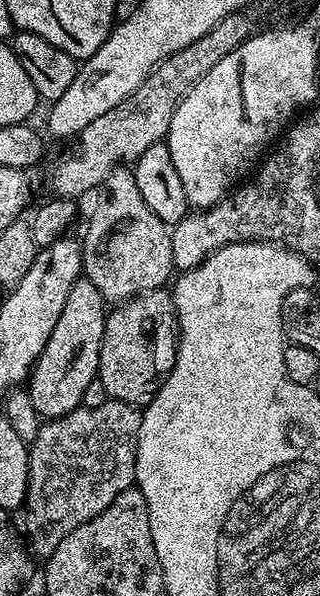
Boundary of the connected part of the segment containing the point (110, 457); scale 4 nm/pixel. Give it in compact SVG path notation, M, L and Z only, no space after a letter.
M108 399L101 407L95 407L94 409L78 407L67 415L54 417L42 424L39 435L35 435L35 439L29 445L29 486L27 487L27 495L25 496L23 506L23 514L25 513L25 529L23 525L23 533L27 538L28 548L31 550L34 558L47 559L53 554L55 547L59 547L59 543L63 543L63 539L67 539L67 535L71 531L75 531L75 527L79 527L83 523L95 519L95 515L99 515L99 511L103 511L108 507L115 499L115 495L119 495L125 489L134 488L137 480L137 440L139 439L141 415L142 410L136 405L128 405L122 401Z

